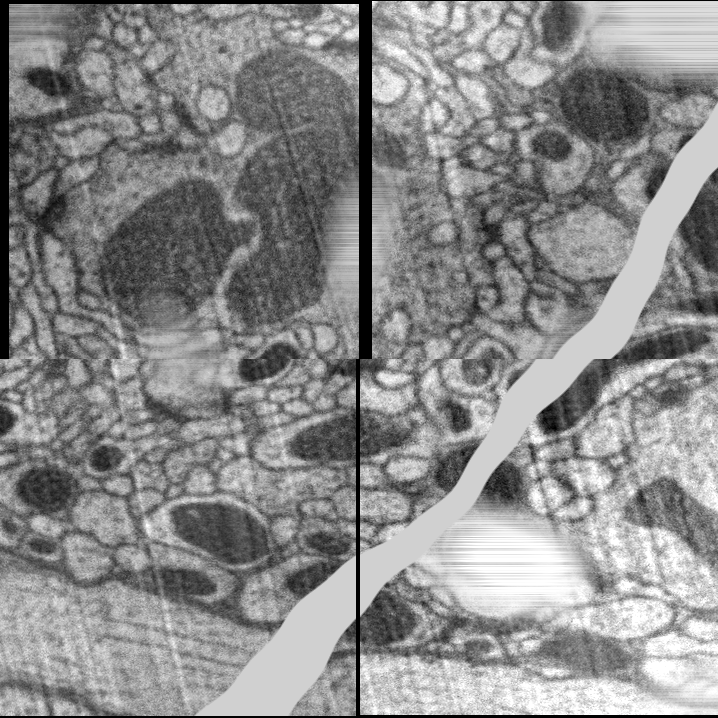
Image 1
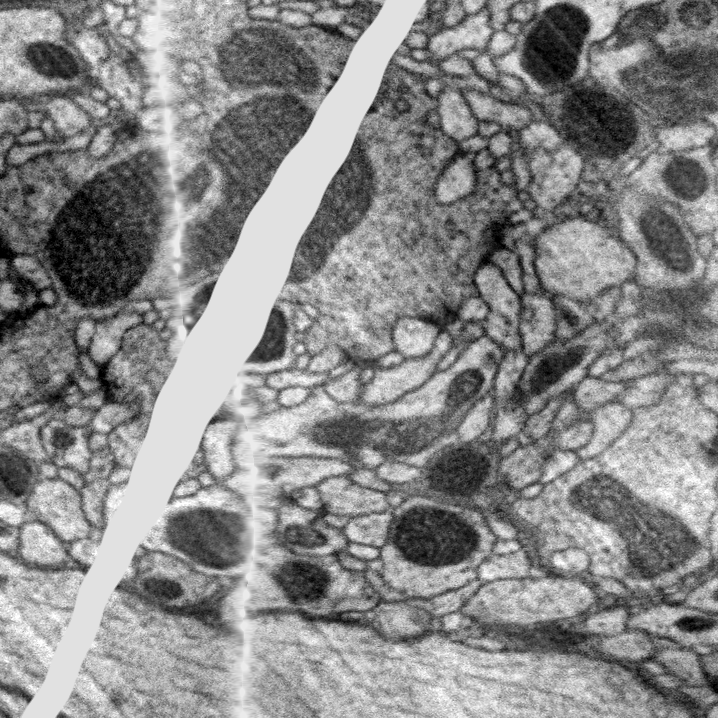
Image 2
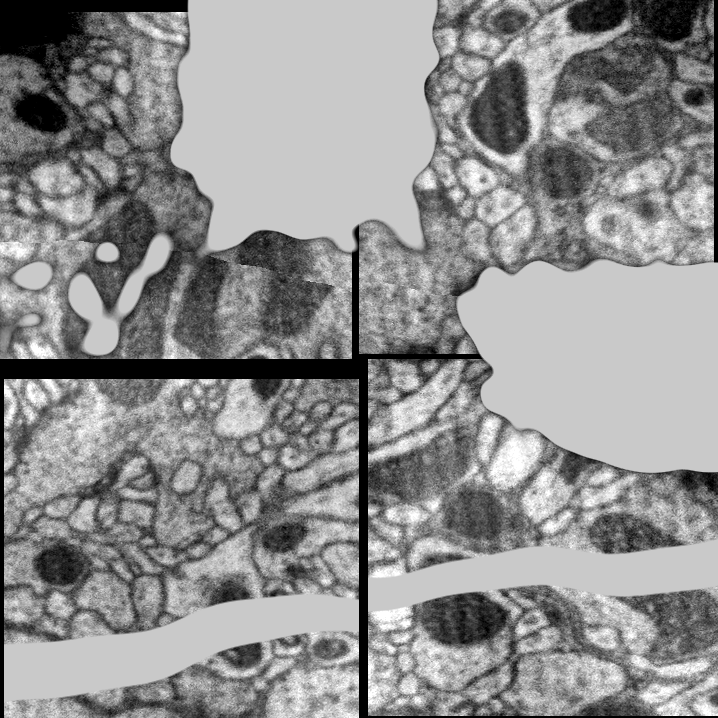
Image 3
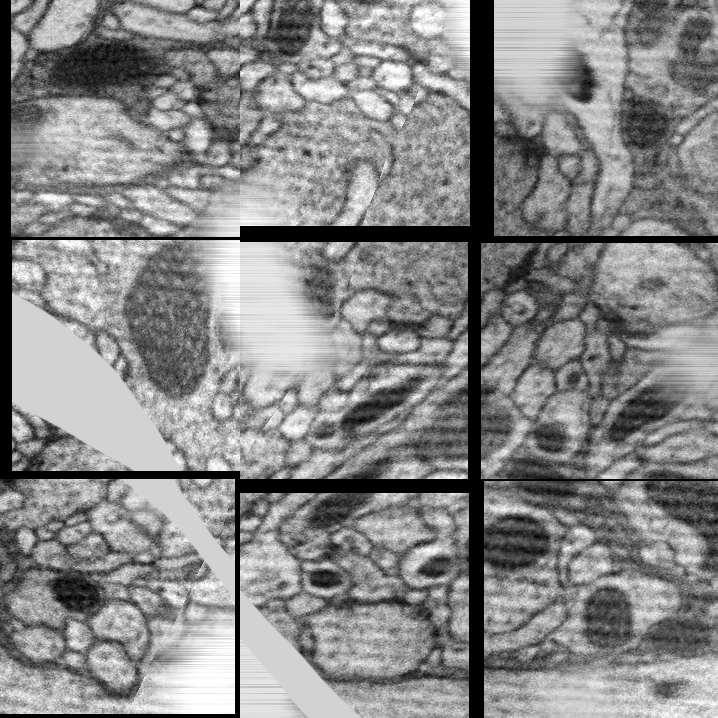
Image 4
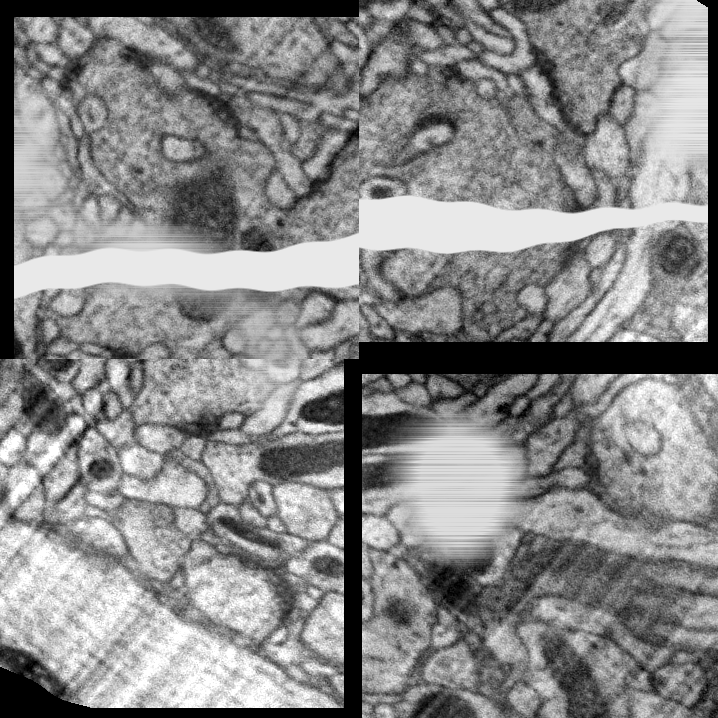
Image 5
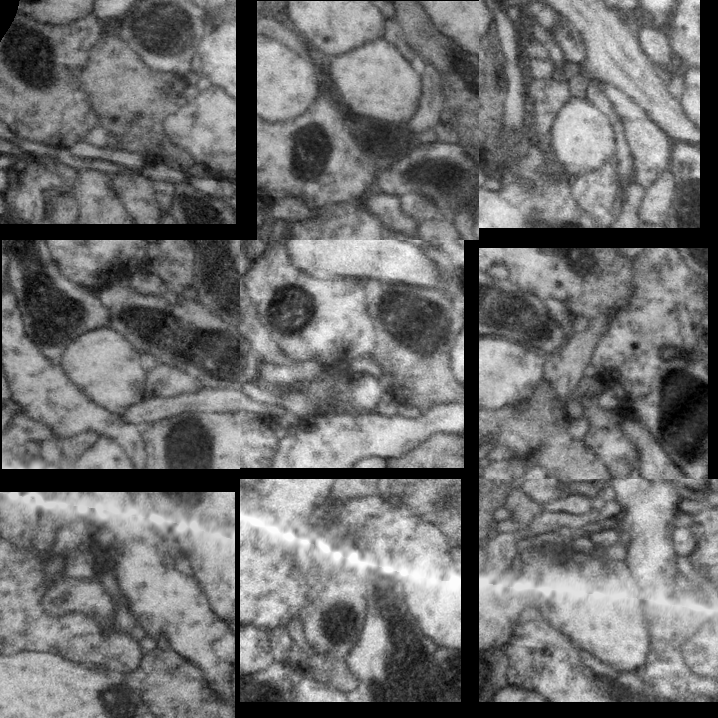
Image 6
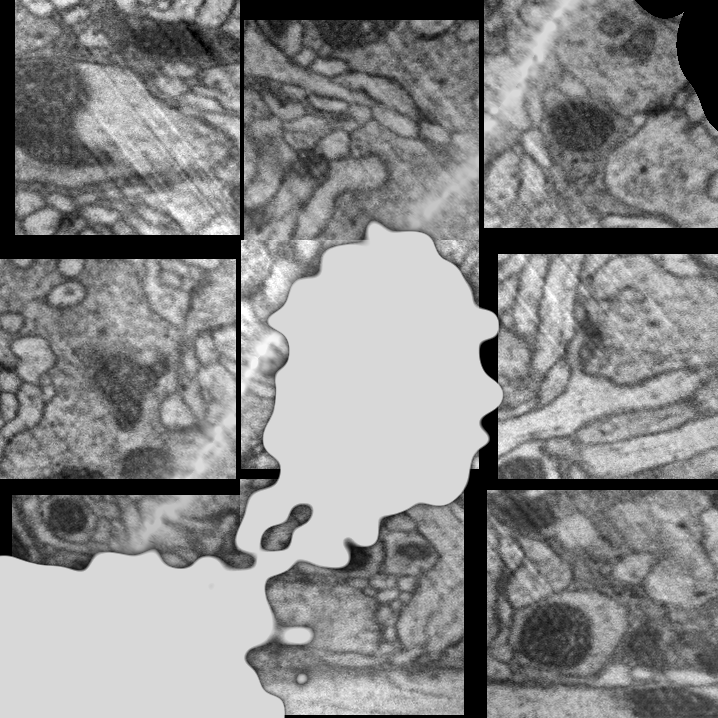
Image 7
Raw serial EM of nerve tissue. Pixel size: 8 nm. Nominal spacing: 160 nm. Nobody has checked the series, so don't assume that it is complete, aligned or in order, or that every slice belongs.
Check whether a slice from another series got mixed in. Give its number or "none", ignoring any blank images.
6

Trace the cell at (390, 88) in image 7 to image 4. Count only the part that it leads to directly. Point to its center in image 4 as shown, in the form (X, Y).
(296, 35)

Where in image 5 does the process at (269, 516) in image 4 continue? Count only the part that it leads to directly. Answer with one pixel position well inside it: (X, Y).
(173, 486)

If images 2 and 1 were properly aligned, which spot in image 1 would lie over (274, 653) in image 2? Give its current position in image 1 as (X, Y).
(365, 697)

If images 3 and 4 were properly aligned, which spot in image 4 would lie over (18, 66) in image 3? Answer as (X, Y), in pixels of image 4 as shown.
(77, 108)

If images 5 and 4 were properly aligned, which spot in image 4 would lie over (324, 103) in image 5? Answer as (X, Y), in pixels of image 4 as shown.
(219, 181)

